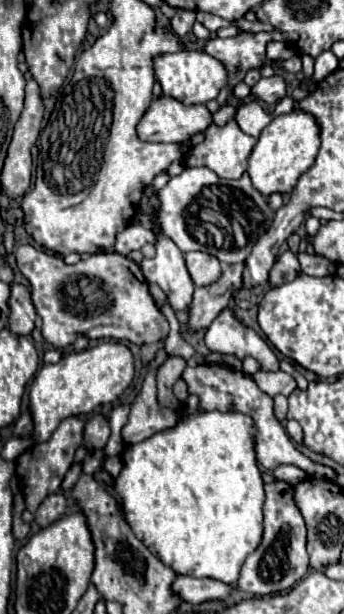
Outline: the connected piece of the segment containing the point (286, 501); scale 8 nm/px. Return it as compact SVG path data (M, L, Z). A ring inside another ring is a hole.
M273 481L265 485L265 505L263 505L263 539L259 543L259 547L247 557L243 569L241 569L241 577L237 581L237 589L253 593L253 595L269 595L269 593L277 593L277 591L287 591L291 589L309 569L309 555L305 551L305 521L295 505L293 499L293 485L285 483L285 481Z

